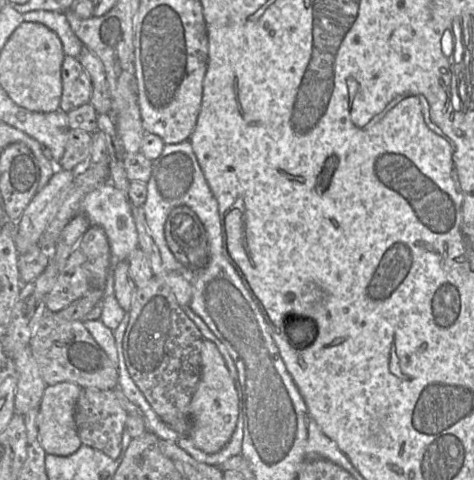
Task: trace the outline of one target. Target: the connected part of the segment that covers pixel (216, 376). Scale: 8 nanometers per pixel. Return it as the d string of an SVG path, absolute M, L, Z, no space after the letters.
M205 338L201 348L201 376L190 402L190 415L192 417L192 429L189 438L198 449L207 454L220 451L229 442L236 428L239 415L239 397L233 379L216 345Z

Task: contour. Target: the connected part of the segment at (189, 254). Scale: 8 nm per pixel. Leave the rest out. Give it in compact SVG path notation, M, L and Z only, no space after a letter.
M187 206L174 208L164 225L167 246L188 272L197 272L209 261L208 238L204 225Z

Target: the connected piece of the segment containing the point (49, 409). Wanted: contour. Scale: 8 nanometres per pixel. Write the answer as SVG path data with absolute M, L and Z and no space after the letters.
M59 382L47 385L40 403L40 443L47 454L69 456L82 445L75 424L75 407L81 387L73 382Z

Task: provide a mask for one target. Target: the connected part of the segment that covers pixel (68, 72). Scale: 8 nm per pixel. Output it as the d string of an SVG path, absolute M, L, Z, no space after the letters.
M65 55L61 67L61 78L61 110L68 113L90 102L92 82L78 58Z

